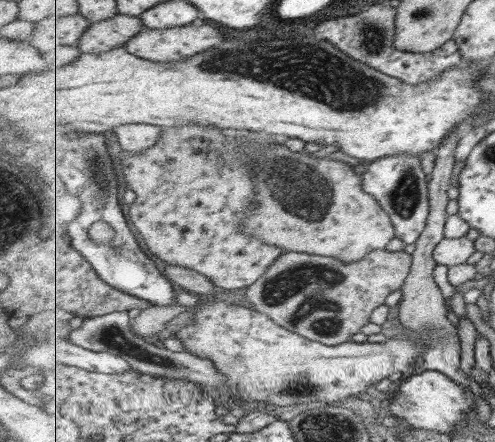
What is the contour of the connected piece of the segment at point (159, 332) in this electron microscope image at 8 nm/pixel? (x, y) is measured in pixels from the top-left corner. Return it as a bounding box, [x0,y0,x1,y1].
[131,302,186,338]

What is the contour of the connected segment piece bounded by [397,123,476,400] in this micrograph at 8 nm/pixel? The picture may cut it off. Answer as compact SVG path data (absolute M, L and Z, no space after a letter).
M461 123L459 127L453 127L452 134L449 134L445 142L441 143L439 149L436 150L436 159L434 168L431 172L431 180L429 182L430 204L432 206L427 227L416 242L413 255L413 268L409 273L408 279L405 280L402 288L403 295L397 308L399 309L399 320L403 326L410 328L415 333L421 333L421 337L427 337L427 345L429 350L423 356L422 367L431 370L439 370L450 376L465 388L467 396L473 400L475 392L469 386L469 378L465 376L465 372L461 370L461 346L457 336L457 328L449 322L447 318L447 306L445 306L445 298L443 292L439 290L439 286L433 278L433 270L437 266L434 259L435 247L446 237L444 234L447 219L447 204L451 202L449 199L449 188L451 188L451 180L453 180L453 172L455 172L455 150L459 146L459 140L463 136L467 136L473 130L472 126Z

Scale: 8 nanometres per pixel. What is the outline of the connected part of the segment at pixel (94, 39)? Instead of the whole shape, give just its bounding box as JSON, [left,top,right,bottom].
[77,15,145,53]

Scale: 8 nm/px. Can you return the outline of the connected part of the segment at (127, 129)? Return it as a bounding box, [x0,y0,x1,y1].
[113,123,165,153]

